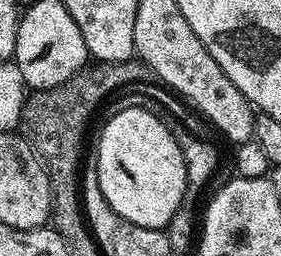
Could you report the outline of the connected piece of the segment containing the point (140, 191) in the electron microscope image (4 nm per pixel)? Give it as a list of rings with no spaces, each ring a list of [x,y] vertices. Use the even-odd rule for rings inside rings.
[[[141,107],[128,108],[128,110],[119,112],[117,115],[106,117],[104,121],[105,127],[101,130],[101,139],[97,142],[95,165],[99,176],[99,188],[103,188],[103,196],[107,200],[107,204],[111,204],[111,208],[115,208],[115,212],[119,216],[123,216],[123,220],[131,220],[131,224],[139,224],[139,228],[154,226],[156,230],[165,230],[171,218],[175,216],[176,210],[180,207],[184,198],[184,190],[187,188],[187,166],[184,164],[183,152],[180,150],[175,136],[167,130],[166,125],[163,124],[159,116],[152,115],[151,112],[145,111]]]

